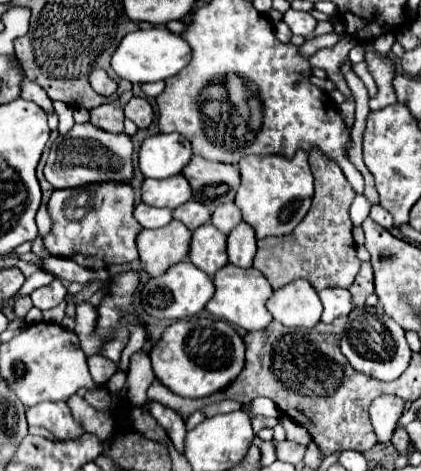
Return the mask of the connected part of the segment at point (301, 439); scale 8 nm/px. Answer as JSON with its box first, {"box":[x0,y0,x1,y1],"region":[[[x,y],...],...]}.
{"box":[281,415,311,447],"region":[[[287,415],[281,417],[281,425],[285,427],[285,431],[287,431],[287,439],[289,439],[289,441],[295,441],[295,443],[299,443],[299,445],[303,445],[303,447],[307,447],[307,445],[311,443],[311,435],[309,435],[309,431],[307,431],[305,427],[301,427],[299,423],[295,423],[293,419],[289,419]]]}

